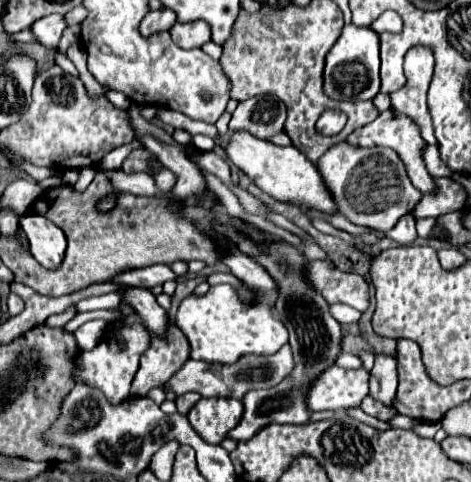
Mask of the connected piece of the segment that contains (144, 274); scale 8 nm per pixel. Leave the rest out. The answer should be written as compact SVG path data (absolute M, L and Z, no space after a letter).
M154 264L148 268L138 268L138 270L128 270L120 276L114 278L114 282L122 282L128 286L144 286L144 288L154 288L158 284L164 284L168 280L176 280L178 276L170 270L166 264Z

